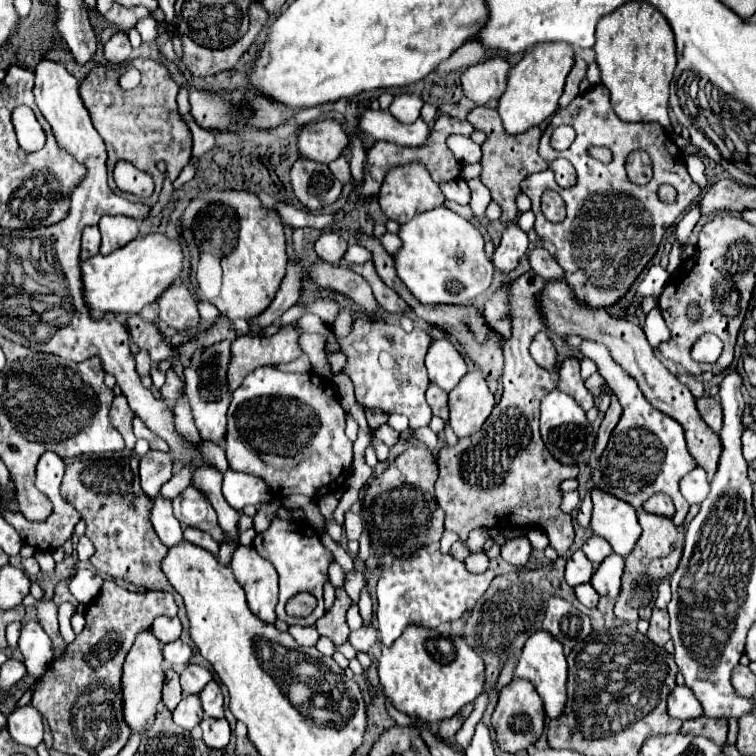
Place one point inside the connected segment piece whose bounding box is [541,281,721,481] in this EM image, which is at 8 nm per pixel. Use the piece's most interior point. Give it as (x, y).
(626, 342)

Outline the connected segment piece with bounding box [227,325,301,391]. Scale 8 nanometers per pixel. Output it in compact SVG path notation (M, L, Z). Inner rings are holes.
M289 325L273 337L237 337L231 345L231 359L227 369L229 391L235 391L257 367L279 365L297 359L301 355L297 337L299 333Z

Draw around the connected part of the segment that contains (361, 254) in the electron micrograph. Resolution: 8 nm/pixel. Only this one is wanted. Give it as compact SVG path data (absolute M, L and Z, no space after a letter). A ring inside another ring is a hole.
M351 243L343 257L345 263L365 263L371 257L371 253L363 247L359 247L357 243Z

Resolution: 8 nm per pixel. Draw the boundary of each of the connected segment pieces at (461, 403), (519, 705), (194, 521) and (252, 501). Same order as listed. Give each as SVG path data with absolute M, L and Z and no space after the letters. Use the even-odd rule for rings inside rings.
M471 371L449 393L449 425L457 437L469 437L481 429L495 405L481 371Z
M513 677L513 681L501 689L499 703L493 711L493 729L495 729L499 749L513 753L513 755L529 749L541 737L541 733L545 729L545 719L547 717L545 717L543 701L541 701L539 693L535 691L535 687L531 685L531 681Z
M187 487L179 497L175 497L173 509L175 509L175 517L183 525L207 531L213 539L217 539L217 543L221 543L225 539L225 531L219 529L219 525L217 525L215 509L203 497L203 493L197 491L195 487Z
M227 471L223 475L223 495L233 509L243 509L245 505L261 505L271 499L269 487L261 477L245 475L239 471Z

